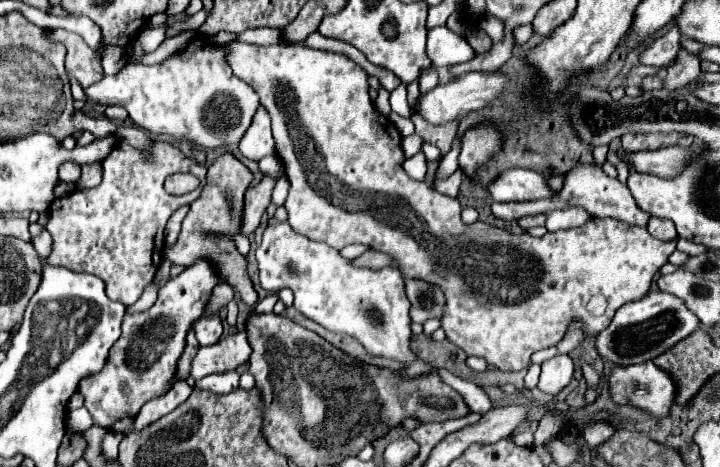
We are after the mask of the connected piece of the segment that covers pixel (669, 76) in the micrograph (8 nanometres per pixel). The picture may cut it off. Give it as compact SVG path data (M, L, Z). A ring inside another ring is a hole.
M682 48L678 58L674 60L674 64L668 66L668 70L666 70L664 88L672 90L672 92L682 90L690 82L698 80L698 74L700 74L700 58Z

